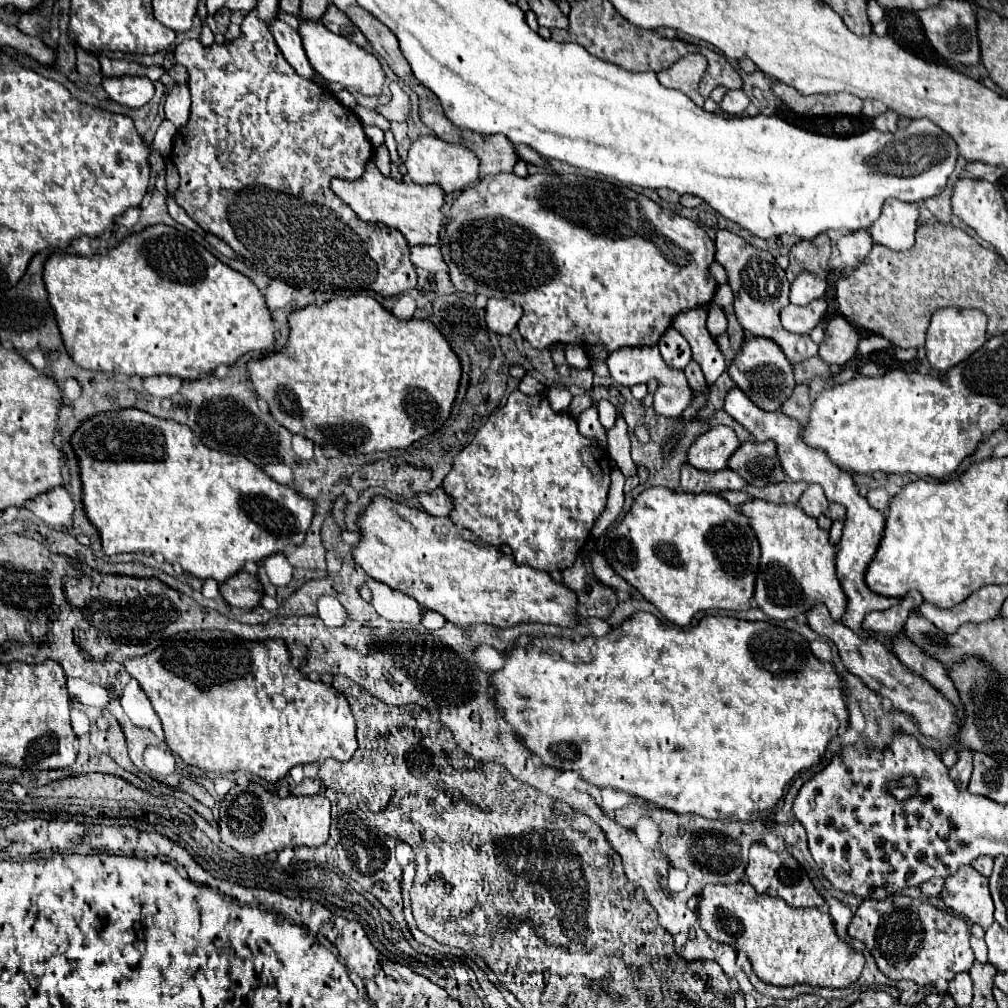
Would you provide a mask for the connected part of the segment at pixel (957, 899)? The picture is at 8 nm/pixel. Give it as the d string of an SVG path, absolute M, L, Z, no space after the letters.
M962 865L956 875L948 877L940 897L950 911L984 929L994 923L994 903L988 889L988 877L978 875L972 865Z

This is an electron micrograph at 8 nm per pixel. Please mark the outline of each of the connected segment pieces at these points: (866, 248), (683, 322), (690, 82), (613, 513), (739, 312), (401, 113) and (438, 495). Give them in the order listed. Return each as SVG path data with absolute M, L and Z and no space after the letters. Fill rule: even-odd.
M854 231L854 233L838 239L840 257L842 257L844 265L848 265L850 269L858 267L858 263L862 263L866 259L872 245L874 245L874 241L868 231Z
M694 307L694 311L682 311L682 315L674 317L672 327L680 331L680 335L690 343L692 359L700 363L708 387L727 369L725 359L716 342L706 331L708 307Z
M690 53L682 59L678 59L672 67L658 73L658 81L668 89L680 89L686 93L696 105L704 105L704 99L698 93L698 83L702 79L702 73L706 71L706 57L698 53Z
M614 465L610 477L612 477L612 483L610 483L608 501L606 501L608 505L606 505L606 509L602 511L602 515L596 519L596 523L594 523L594 527L592 527L592 537L602 535L602 533L606 531L606 527L614 523L614 519L618 517L618 513L622 511L622 505L624 505L624 489L622 489L622 487L624 487L624 475L622 475L622 471Z
M718 229L714 243L716 243L716 261L726 269L728 285L734 291L734 313L736 313L740 325L754 337L774 339L782 347L784 355L788 357L790 363L800 363L800 361L816 355L818 345L810 339L810 335L794 335L794 333L788 333L780 325L778 315L780 315L782 307L788 305L790 283L786 281L784 269L780 269L774 255L770 251L750 245L746 239L742 239L740 235L736 235L728 229Z
M390 83L392 99L386 107L380 107L378 113L384 115L388 121L408 121L410 115L410 97L398 87L398 83Z
M442 485L438 487L438 491L418 493L416 499L422 505L422 509L426 509L430 515L436 515L436 517L448 517L452 511L450 509L450 495L446 495L442 491Z

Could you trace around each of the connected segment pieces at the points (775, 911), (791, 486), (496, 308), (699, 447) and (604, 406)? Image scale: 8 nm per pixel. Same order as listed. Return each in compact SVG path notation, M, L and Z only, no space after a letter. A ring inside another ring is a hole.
M738 881L734 885L706 885L700 893L698 903L698 923L718 943L726 943L734 949L746 953L752 963L754 973L770 985L820 985L820 987L850 987L858 981L864 967L862 953L856 953L852 947L840 941L834 931L834 923L826 909L796 909L784 903L778 897L760 895L748 881Z
M790 479L776 483L776 485L766 485L766 487L754 487L748 485L746 493L752 495L754 499L764 499L768 503L776 503L776 505L790 505L790 503L798 503L798 497L802 495L802 491L808 487L808 483L794 483Z
M488 299L488 307L486 307L486 325L490 327L490 331L498 333L498 335L508 335L518 319L522 315L522 309L506 299Z
M712 427L704 435L698 435L686 451L686 461L704 471L720 471L726 467L728 457L740 445L736 433L730 427Z
M600 399L600 401L596 403L596 407L598 407L598 411L600 411L600 423L606 425L608 429L612 429L614 423L616 423L616 419L618 419L618 409L616 409L608 399Z

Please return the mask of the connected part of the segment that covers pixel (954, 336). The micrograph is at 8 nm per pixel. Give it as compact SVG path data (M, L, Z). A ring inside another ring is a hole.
M938 309L926 333L926 357L938 371L948 371L986 343L986 315L978 309Z

